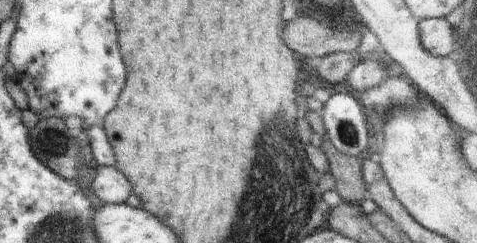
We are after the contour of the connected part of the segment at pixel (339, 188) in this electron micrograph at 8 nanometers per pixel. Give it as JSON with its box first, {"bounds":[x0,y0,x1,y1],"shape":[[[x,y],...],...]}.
{"bounds":[321,135,368,203],"shape":[[[324,135],[321,150],[329,161],[330,173],[335,178],[335,191],[343,199],[354,203],[361,203],[368,198],[368,191],[363,180],[363,165],[355,157],[344,155],[330,143],[328,135]]]}

